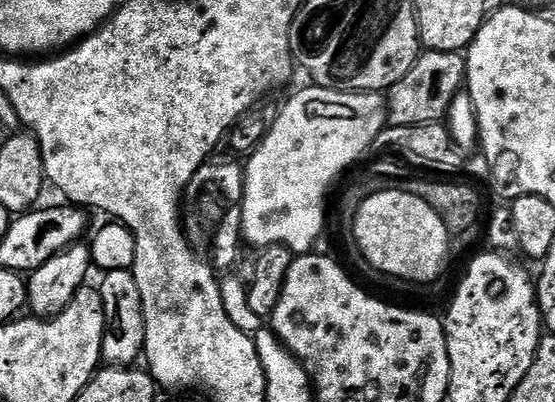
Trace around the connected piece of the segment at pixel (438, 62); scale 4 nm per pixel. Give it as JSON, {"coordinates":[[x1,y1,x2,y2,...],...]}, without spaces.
{"coordinates":[[421,52,414,67,386,93,389,126,435,125,448,116,448,108,466,85,466,61,460,53]]}

